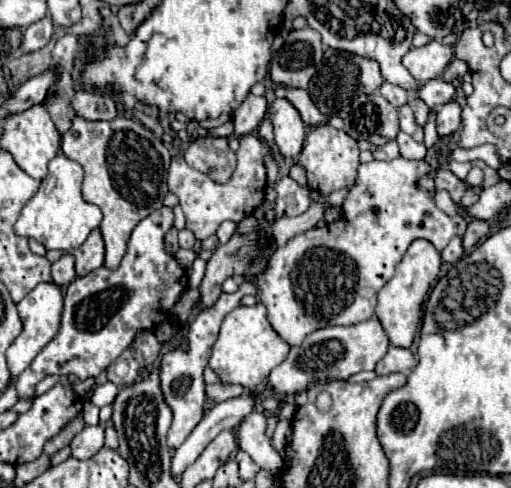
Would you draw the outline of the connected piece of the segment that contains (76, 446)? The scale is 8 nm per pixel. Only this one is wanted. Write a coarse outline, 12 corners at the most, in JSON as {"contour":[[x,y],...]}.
{"contour":[[84,427],[70,443],[72,457],[90,459],[104,447],[104,427]]}

